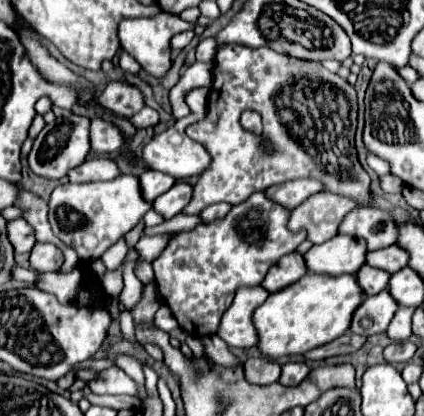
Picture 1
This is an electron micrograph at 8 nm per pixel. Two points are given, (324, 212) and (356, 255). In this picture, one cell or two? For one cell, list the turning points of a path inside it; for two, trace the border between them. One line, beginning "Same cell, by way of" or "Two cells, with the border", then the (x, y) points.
Two cells, with the border (313, 244), (325, 243), (326, 241), (332, 239), (332, 237), (335, 237), (339, 234)

